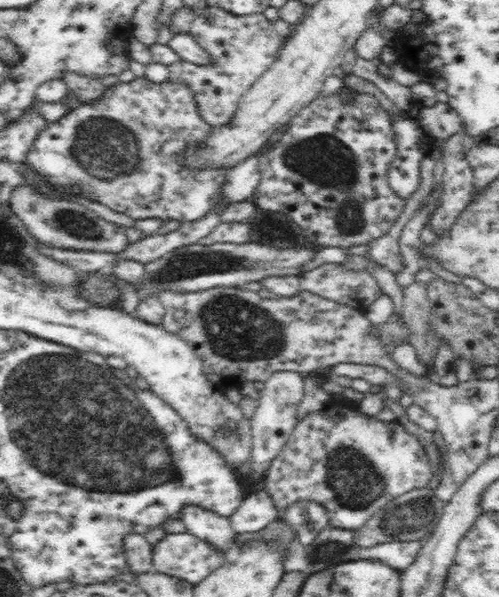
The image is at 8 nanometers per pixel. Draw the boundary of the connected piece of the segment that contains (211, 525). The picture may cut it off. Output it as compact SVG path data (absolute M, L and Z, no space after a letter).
M186 505L180 509L180 517L186 531L224 552L228 543L234 543L237 533L229 518L208 511L199 505Z

